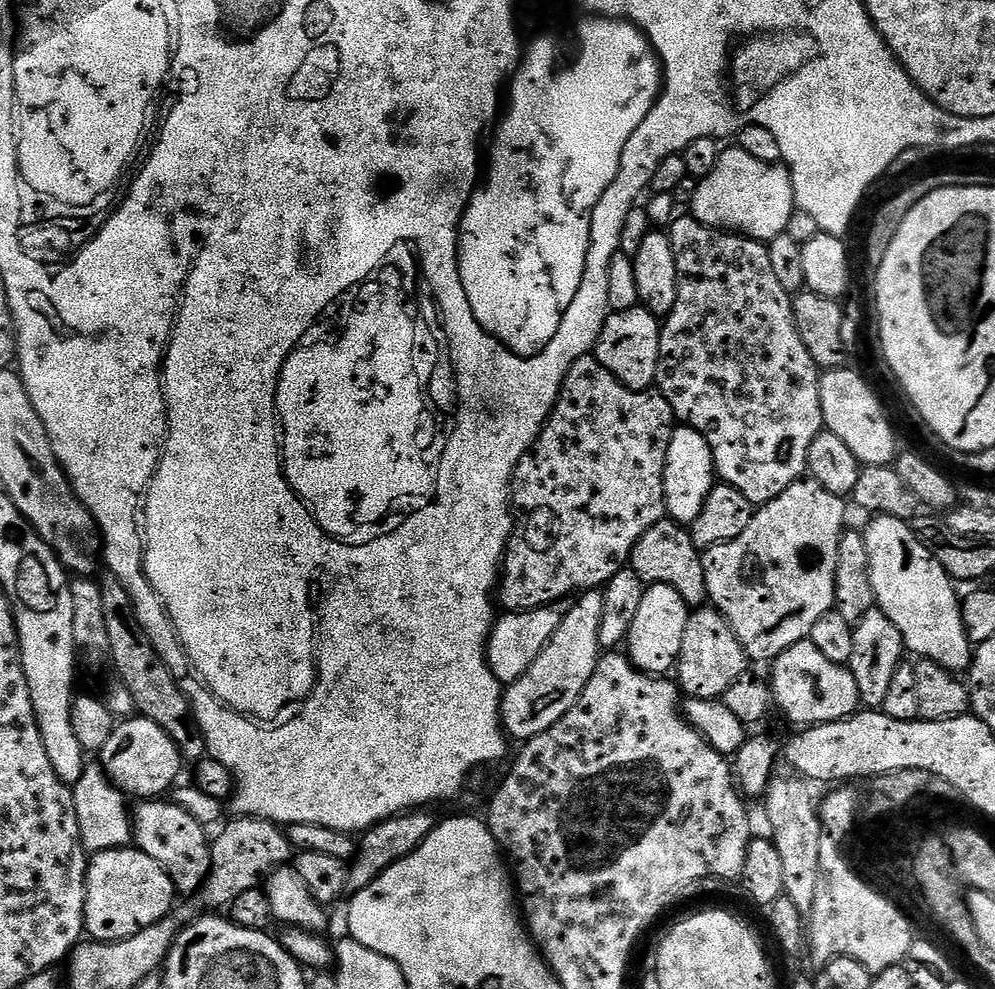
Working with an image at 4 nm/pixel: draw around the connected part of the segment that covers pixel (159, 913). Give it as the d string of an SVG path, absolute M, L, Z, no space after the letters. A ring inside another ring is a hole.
M135 846L95 853L89 859L86 874L85 933L94 940L128 940L134 934L146 930L146 926L154 926L154 922L166 918L177 903L176 888L172 883L173 877L168 876L166 870L154 862L154 858Z

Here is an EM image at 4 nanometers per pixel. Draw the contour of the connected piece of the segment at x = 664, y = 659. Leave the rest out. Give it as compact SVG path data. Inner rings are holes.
M649 584L642 594L638 615L626 641L626 655L642 672L668 674L677 667L682 650L682 634L690 615L690 605L670 584Z

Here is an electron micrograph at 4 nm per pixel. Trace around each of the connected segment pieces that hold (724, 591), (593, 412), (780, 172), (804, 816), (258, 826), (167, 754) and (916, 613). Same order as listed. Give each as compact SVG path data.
M801 478L782 490L769 504L759 505L752 513L750 526L730 542L703 549L708 600L727 618L738 642L742 642L749 661L771 662L790 646L809 639L814 622L833 611L838 570L838 546L846 531L845 497L830 494L817 480Z
M592 354L578 358L578 362L574 362L574 366L570 366L560 391L560 397L557 398L556 405L552 408L551 416L545 422L536 441L533 442L531 450L518 462L516 473L512 475L510 499L514 509L514 527L512 536L508 540L508 546L504 550L502 575L498 581L498 600L501 605L505 604L503 606L505 609L524 612L527 608L552 606L558 600L568 600L577 594L603 589L608 580L614 578L614 574L618 574L625 568L631 561L632 551L638 538L642 538L642 534L646 534L646 530L650 530L650 526L665 519L664 467L673 431L672 408L664 396L652 390L636 392L633 388L628 388L617 376L610 374L610 370L606 370L598 363L595 355Z
M739 146L725 147L718 166L710 170L696 185L690 215L708 228L747 236L750 240L767 242L785 235L792 213L797 211L792 173L783 163L767 164L746 154Z
M773 775L768 784L766 801L768 800L768 824L772 827L770 839L782 858L782 882L784 895L798 906L805 918L811 917L814 906L814 894L818 890L818 858L820 857L820 813L816 796L817 781L808 780L805 776Z
M258 816L232 818L232 821L214 836L211 845L212 873L205 878L204 889L200 892L200 904L204 910L227 909L232 900L238 898L238 894L257 887L272 869L289 863L294 856L294 849L288 841L285 829L273 821L261 820Z
M139 714L117 723L114 734L110 734L106 746L102 746L98 754L98 763L114 787L128 798L160 798L171 793L182 767L180 751L174 746L170 734L166 734L158 722L150 722L150 718Z
M873 515L868 525L862 528L864 541L866 542L866 554L870 554L870 586L874 586L876 595L876 607L881 608L898 626L898 630L904 639L904 647L913 657L933 660L946 670L957 674L967 673L972 666L972 653L974 645L968 639L968 631L962 618L960 609L962 600L956 597L957 585L954 583L948 571L926 550L926 546L914 534L911 523L907 520L899 520L893 516Z

